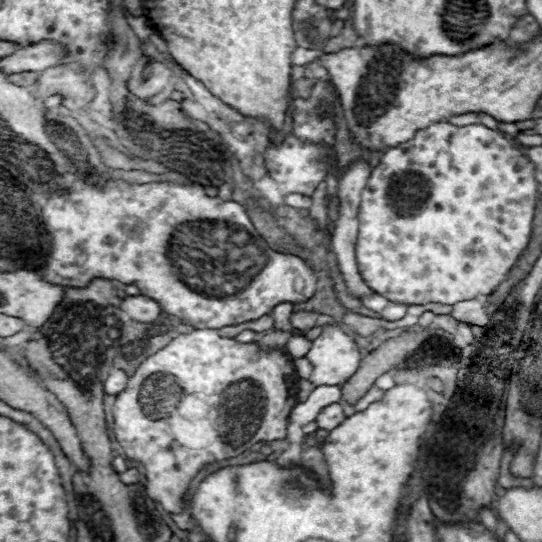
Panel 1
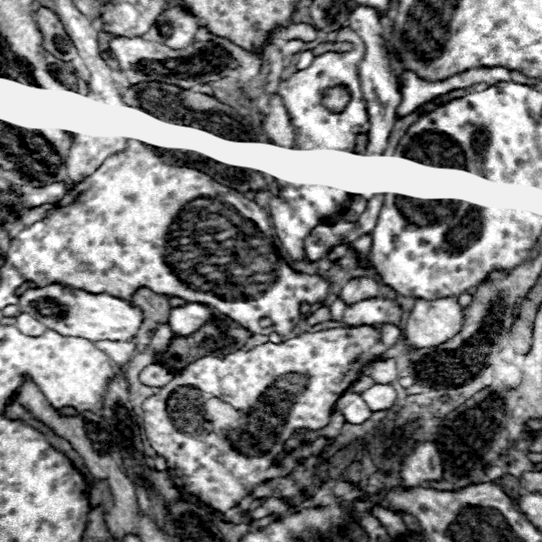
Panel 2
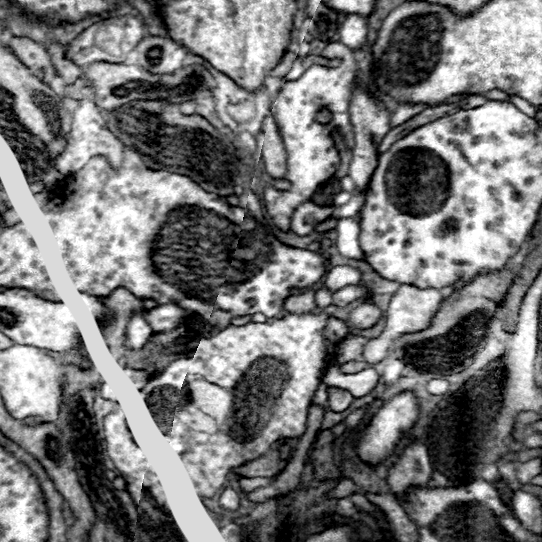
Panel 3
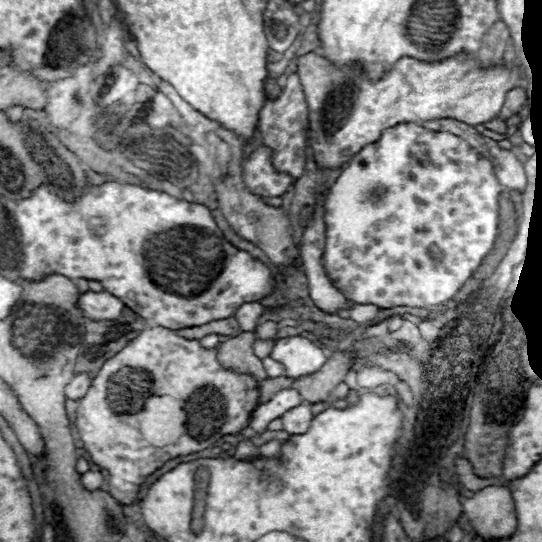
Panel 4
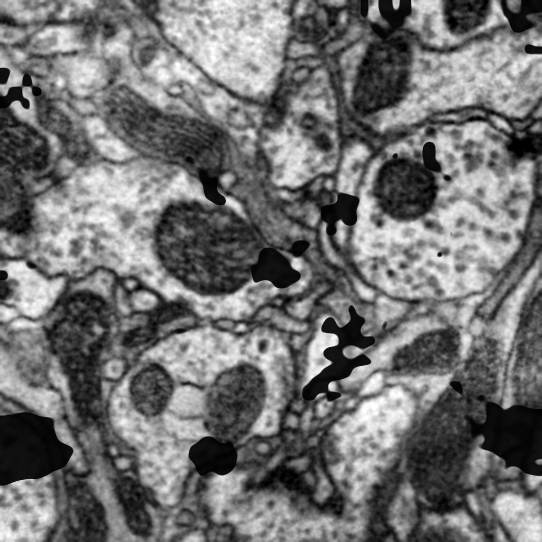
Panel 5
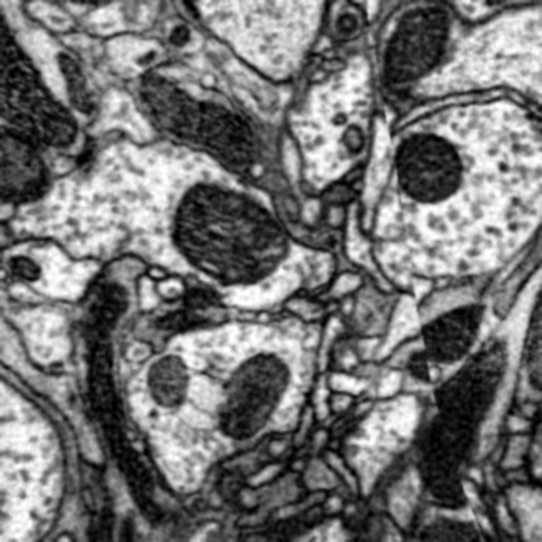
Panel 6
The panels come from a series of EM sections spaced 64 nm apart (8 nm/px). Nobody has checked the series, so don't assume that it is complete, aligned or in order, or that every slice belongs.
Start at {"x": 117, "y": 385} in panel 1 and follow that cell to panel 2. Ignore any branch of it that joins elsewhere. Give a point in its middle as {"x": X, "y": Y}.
{"x": 156, "y": 376}

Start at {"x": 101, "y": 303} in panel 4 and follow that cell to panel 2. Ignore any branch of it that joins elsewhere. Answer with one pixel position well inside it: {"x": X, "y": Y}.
{"x": 184, "y": 319}

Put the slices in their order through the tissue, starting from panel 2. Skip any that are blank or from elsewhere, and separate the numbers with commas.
2, 3, 6, 5, 1, 4

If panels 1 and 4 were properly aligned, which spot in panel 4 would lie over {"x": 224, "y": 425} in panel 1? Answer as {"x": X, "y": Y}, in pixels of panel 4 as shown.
{"x": 189, "y": 426}

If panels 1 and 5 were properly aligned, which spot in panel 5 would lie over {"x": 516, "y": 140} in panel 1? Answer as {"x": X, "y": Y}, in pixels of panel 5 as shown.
{"x": 514, "y": 137}

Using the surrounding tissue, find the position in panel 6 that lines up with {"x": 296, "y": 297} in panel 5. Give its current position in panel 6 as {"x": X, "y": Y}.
{"x": 318, "y": 291}

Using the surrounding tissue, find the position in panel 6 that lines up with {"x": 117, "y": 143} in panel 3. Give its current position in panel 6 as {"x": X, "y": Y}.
{"x": 139, "y": 114}

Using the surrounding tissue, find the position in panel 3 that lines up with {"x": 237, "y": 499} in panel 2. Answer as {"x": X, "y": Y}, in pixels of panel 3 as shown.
{"x": 223, "y": 484}

